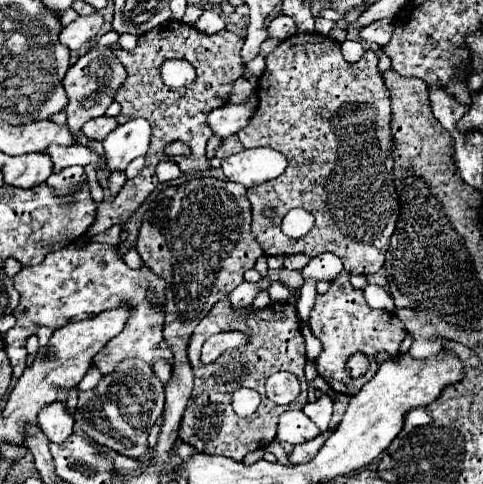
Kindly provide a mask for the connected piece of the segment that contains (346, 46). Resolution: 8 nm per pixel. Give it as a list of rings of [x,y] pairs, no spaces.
[[[343,41],[341,43],[341,51],[343,51],[343,57],[349,61],[349,63],[355,63],[361,55],[363,55],[363,51],[365,51],[365,47],[359,43],[359,41]]]

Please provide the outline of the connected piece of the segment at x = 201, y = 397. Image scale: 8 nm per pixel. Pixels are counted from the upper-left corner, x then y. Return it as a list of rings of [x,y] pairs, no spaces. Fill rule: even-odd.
[[[225,295],[221,301],[217,301],[217,307],[213,307],[207,317],[197,325],[193,337],[189,339],[187,355],[191,361],[191,367],[195,371],[195,387],[189,397],[189,405],[181,419],[179,439],[195,447],[197,451],[205,451],[211,455],[225,455],[235,461],[241,461],[249,451],[267,447],[277,433],[277,417],[289,409],[303,409],[307,405],[307,383],[303,367],[307,363],[305,359],[305,341],[301,335],[301,319],[297,315],[297,309],[293,303],[271,303],[265,309],[259,309],[252,313],[249,307],[233,309],[229,305],[229,295]],[[221,329],[237,329],[251,331],[251,339],[247,345],[241,345],[233,351],[223,353],[211,363],[201,363],[201,345],[209,335],[219,333]],[[275,371],[289,371],[295,373],[301,383],[301,395],[289,403],[289,405],[275,405],[265,395],[265,381],[267,373]],[[239,387],[251,387],[259,391],[261,405],[255,411],[255,415],[239,417],[231,409],[231,395]]]

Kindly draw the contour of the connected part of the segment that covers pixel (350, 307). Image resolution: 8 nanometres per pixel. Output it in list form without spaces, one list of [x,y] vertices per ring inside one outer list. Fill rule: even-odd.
[[[347,275],[333,279],[329,291],[325,295],[317,295],[315,307],[313,307],[311,317],[309,317],[309,327],[311,327],[313,335],[323,343],[323,353],[315,361],[317,371],[329,383],[329,387],[333,391],[343,393],[343,395],[357,393],[361,389],[361,385],[373,377],[373,373],[379,367],[379,361],[377,361],[379,351],[385,351],[389,355],[389,359],[397,359],[399,357],[399,345],[407,335],[407,329],[401,323],[401,319],[397,315],[391,315],[389,311],[371,309],[363,299],[363,291],[353,289]],[[357,351],[365,353],[369,357],[371,365],[369,365],[369,371],[365,375],[353,379],[345,373],[343,363],[345,363],[345,359],[349,359]]]

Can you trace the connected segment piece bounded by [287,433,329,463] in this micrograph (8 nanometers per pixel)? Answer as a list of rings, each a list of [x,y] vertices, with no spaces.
[[[327,433],[327,435],[319,435],[317,439],[313,439],[313,441],[309,441],[309,443],[295,445],[293,451],[287,455],[287,459],[289,459],[291,463],[307,463],[307,461],[311,461],[311,459],[317,455],[319,447],[323,445],[323,441],[325,441],[327,437],[329,437],[329,433]]]

